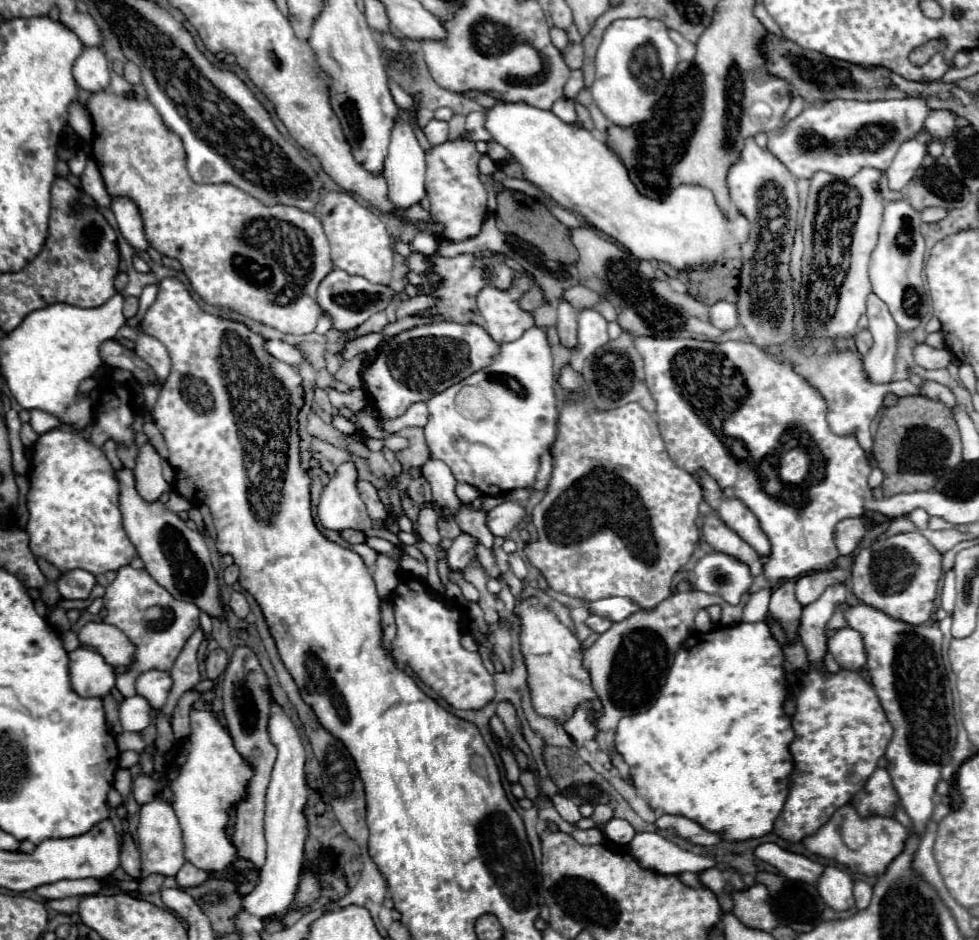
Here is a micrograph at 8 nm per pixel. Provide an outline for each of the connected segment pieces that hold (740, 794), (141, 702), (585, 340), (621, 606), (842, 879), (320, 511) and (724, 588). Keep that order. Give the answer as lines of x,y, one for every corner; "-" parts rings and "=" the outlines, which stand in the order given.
763,621
737,623
731,627
715,627
709,633
693,633
685,641
685,645
677,651
675,663
673,663
669,677
667,677
665,685
661,687
659,699
653,703
653,707
649,707
643,713
637,713
637,715
623,717
619,721
619,727
615,733
615,747
617,747
619,755
623,757
623,761
631,769
631,779
633,779
635,789
645,791
651,807
659,807
669,815
683,815
691,821
697,821
705,829
721,833
723,839
727,839
727,841
743,841
743,839
751,839
751,837
763,837
773,829
773,821
783,809
783,803
789,793
789,775
793,771
789,743
793,741
795,733
791,727
791,719
783,711
785,699
787,699
787,683
785,683
785,671
783,671
783,651
781,651
781,645
771,637
769,627
=
141,695
123,699
123,703
119,705
119,719
123,731
143,731
151,723
149,707
151,705
=
583,309
579,311
579,335
577,345
573,351
565,353
565,361
571,365
579,365
589,355
593,355
599,347
603,347
609,341
607,337
607,321
595,311
595,309
=
609,597
609,599
599,599
599,601
589,603
589,613
591,615
601,615
601,617
607,617
611,621
623,621
639,609
641,607
635,605
627,597
=
827,865
823,869
817,889
819,889
819,895
823,897
823,901
835,911
847,911
855,905
853,881
851,881
849,873
845,873
843,869
839,869
835,865
=
343,463
337,467
337,475
329,481
329,485
323,489
319,505
317,505
317,519
325,529
333,529
333,531
343,531
343,529
355,529
365,533
365,537
378,537
391,541
396,546
401,546
412,557
426,564
426,559
420,550
415,546
406,546
401,543
397,535
386,529
375,529
371,517
367,515
365,503
359,497
357,491
357,471
353,463
=
725,553
705,555
691,575
699,591
721,595
729,605
737,605
753,583
749,567

